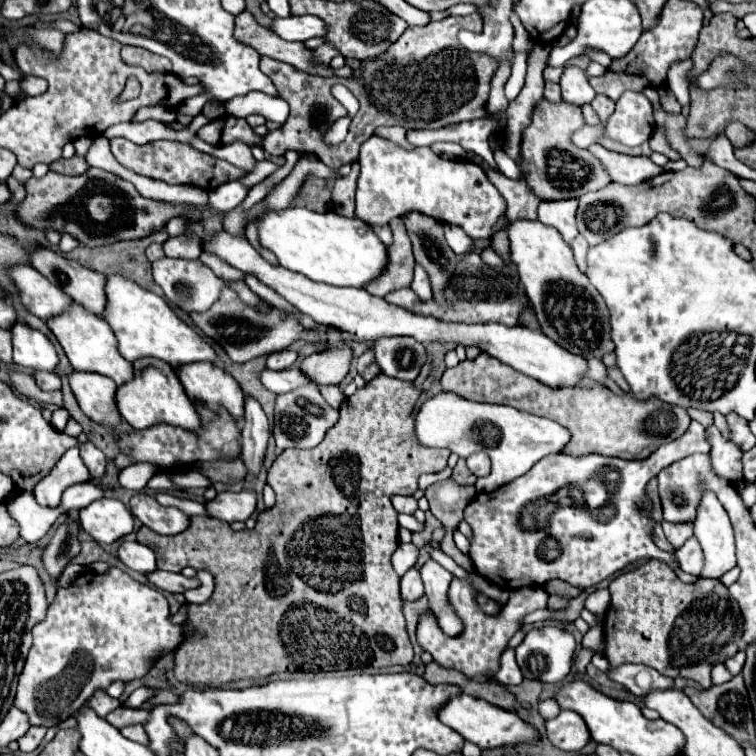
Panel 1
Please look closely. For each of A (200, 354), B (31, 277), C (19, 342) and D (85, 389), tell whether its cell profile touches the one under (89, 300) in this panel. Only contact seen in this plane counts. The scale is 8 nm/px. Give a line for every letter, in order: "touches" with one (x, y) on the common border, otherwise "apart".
A: touches (106, 296)
B: touches (53, 282)
C: apart
D: apart

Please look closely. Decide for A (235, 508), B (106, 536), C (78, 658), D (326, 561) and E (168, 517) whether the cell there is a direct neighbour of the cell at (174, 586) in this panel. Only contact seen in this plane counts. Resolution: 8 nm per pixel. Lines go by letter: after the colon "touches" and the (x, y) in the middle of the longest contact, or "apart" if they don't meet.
A: apart
B: apart
C: touches (155, 586)
D: touches (167, 570)
E: apart

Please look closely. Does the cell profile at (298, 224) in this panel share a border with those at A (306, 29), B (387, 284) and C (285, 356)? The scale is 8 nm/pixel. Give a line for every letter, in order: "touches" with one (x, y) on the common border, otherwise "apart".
A: apart
B: touches (384, 271)
C: apart

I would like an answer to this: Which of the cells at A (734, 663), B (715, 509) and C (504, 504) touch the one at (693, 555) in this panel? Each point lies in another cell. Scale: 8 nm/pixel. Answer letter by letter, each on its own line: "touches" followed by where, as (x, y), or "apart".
A: apart
B: touches (702, 552)
C: touches (677, 560)

